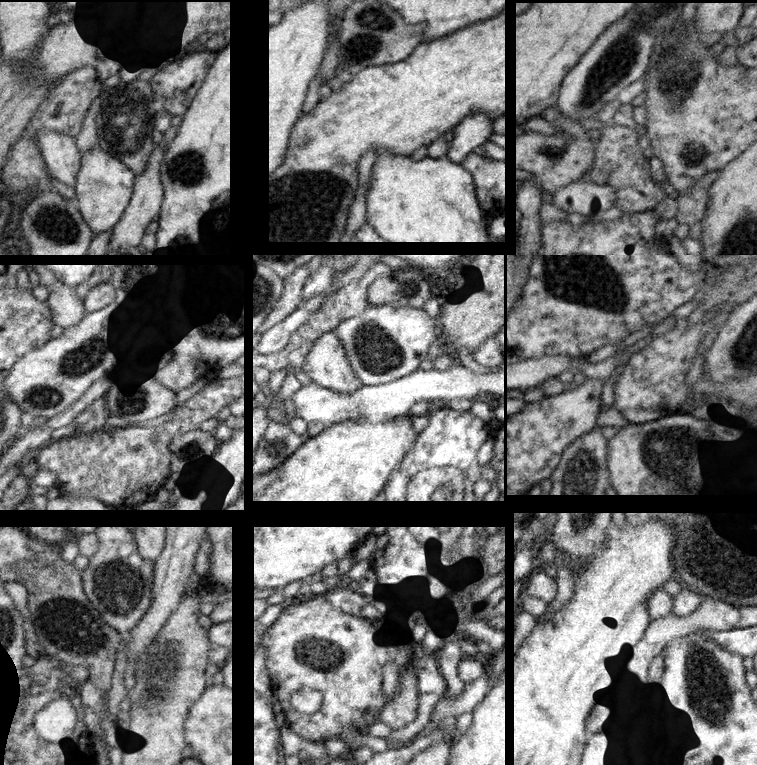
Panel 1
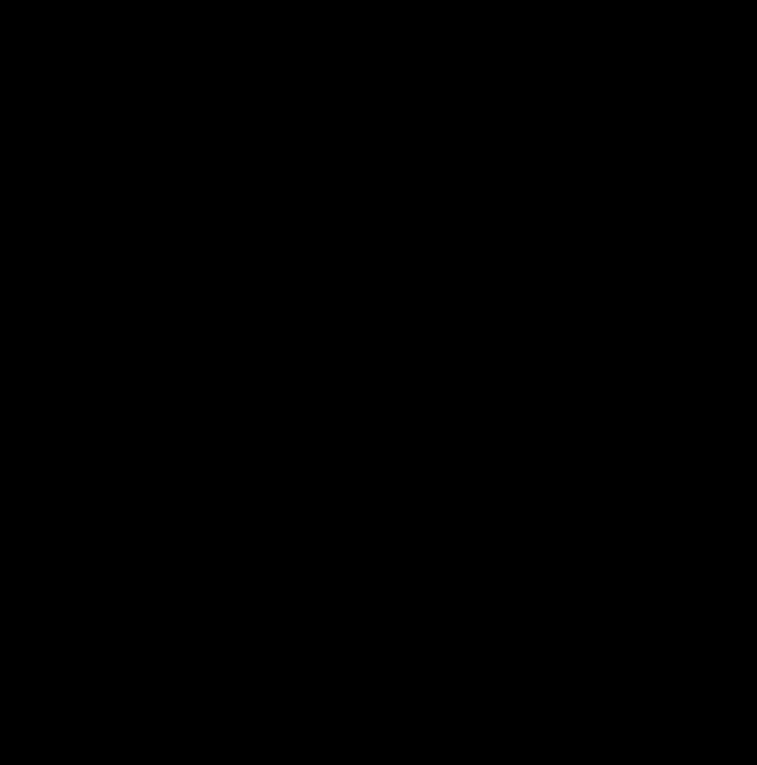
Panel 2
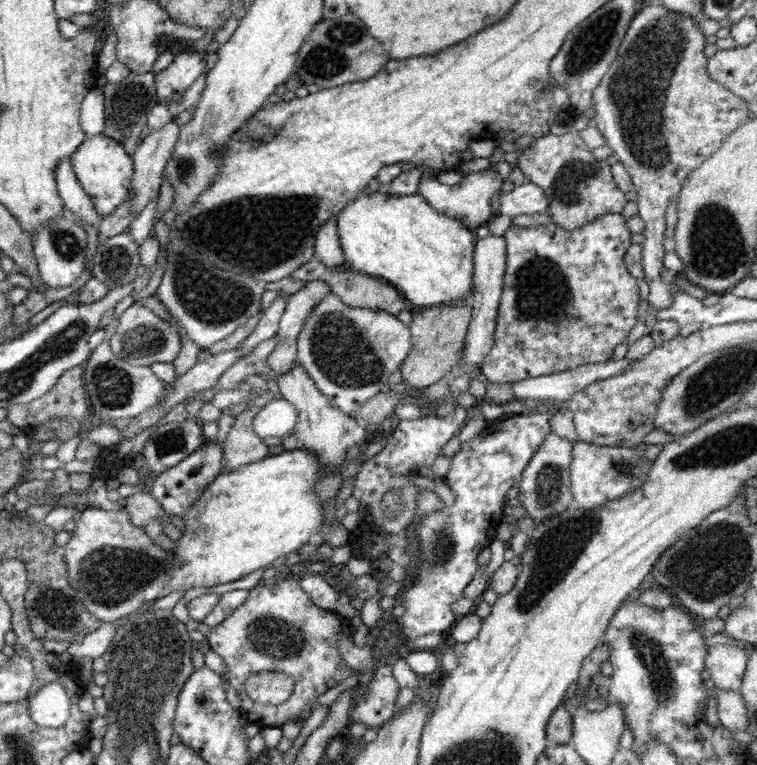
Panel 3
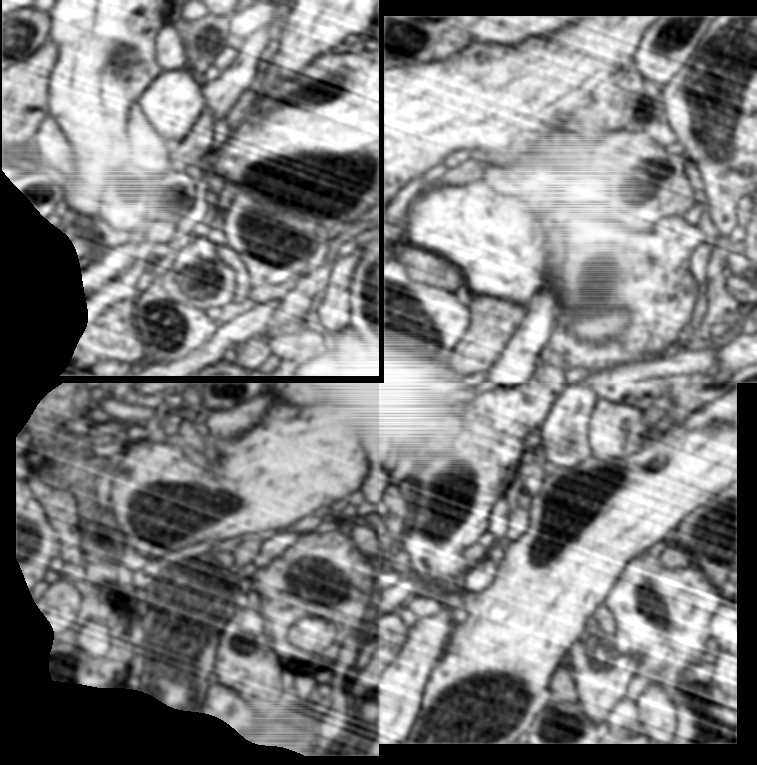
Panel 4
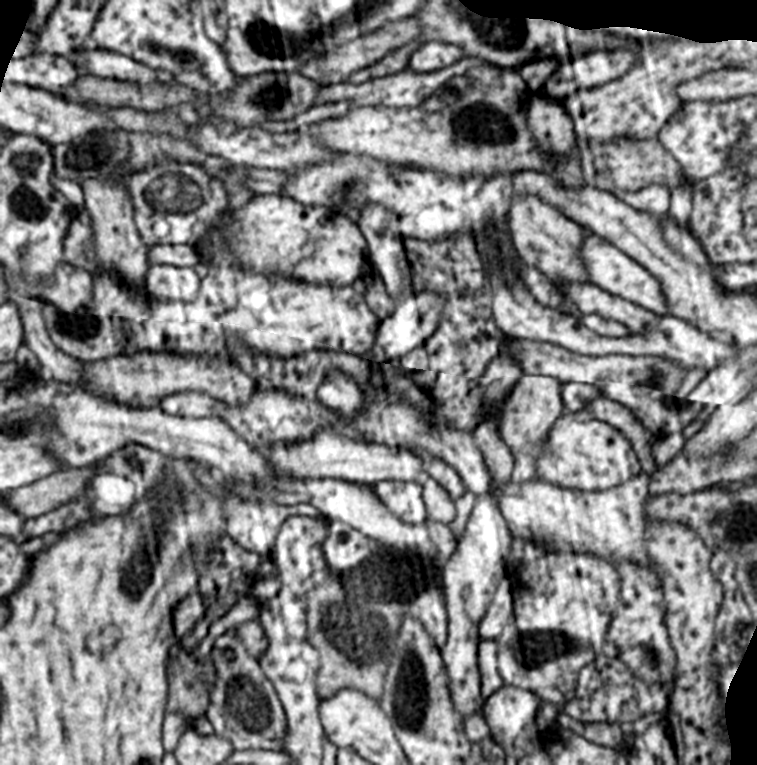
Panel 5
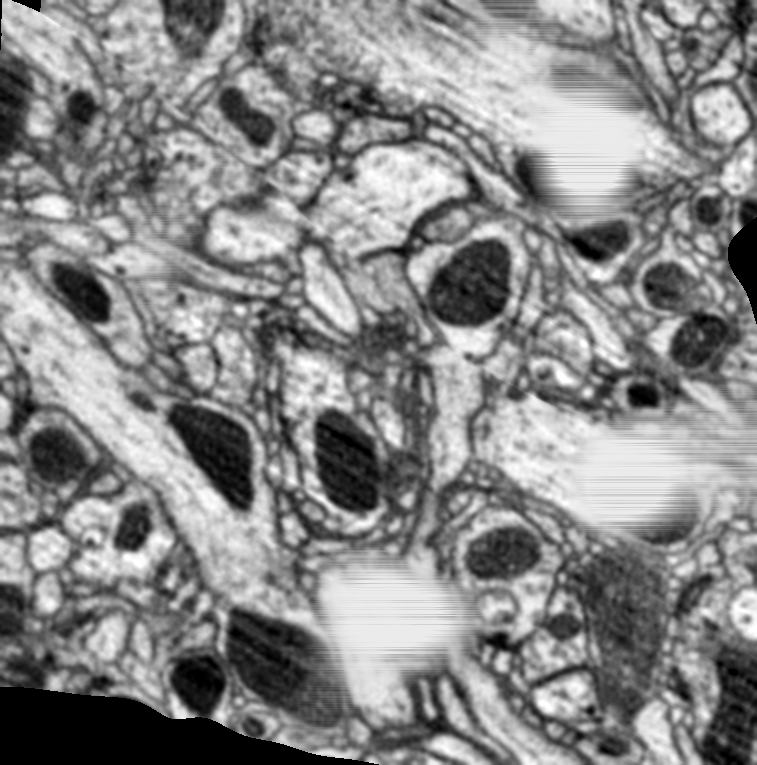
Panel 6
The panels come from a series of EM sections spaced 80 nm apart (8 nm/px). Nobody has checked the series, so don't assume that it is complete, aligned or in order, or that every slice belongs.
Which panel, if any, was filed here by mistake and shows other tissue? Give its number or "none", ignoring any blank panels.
5

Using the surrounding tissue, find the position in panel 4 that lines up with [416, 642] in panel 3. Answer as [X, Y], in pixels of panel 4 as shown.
[425, 588]

